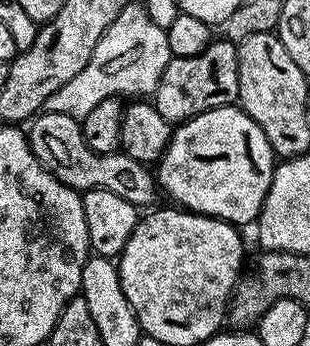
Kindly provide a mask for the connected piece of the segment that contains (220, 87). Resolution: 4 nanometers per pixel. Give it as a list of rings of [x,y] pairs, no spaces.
[[[225,37],[215,38],[196,57],[171,58],[152,96],[154,107],[171,125],[205,111],[238,103],[238,48]]]

